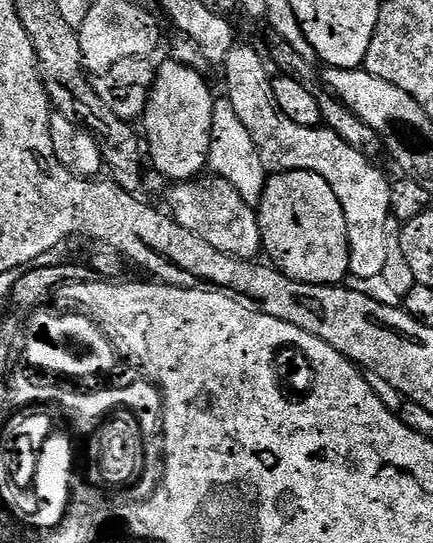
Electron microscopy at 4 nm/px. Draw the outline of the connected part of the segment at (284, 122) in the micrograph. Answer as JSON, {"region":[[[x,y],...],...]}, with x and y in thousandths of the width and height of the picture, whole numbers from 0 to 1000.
{"region":[[[540,79],[529,94],[515,131],[520,131],[520,162],[524,180],[533,195],[543,195],[543,210],[552,210],[552,221],[561,232],[570,232],[570,247],[580,247],[580,262],[598,276],[598,291],[612,302],[624,319],[644,317],[716,317],[737,320],[764,350],[774,350],[774,365],[783,365],[783,379],[792,379],[792,401],[801,401],[801,438],[806,440],[806,508],[813,512],[866,512],[885,505],[885,490],[894,483],[894,409],[903,401],[898,381],[903,379],[903,350],[908,348],[901,326],[889,326],[889,317],[855,289],[841,287],[820,269],[792,262],[783,247],[774,247],[762,236],[711,236],[709,232],[681,232],[663,210],[640,201],[640,190],[630,179],[630,151],[617,110],[600,94],[591,96],[575,81]]]}

